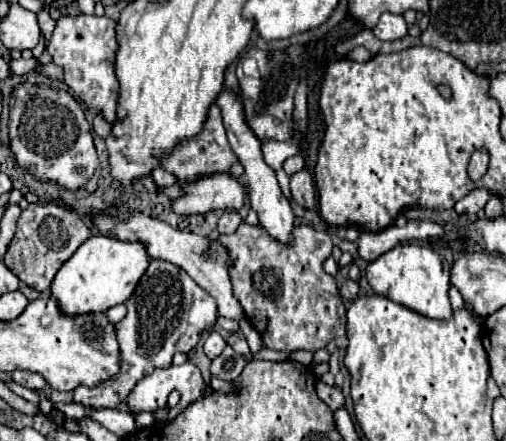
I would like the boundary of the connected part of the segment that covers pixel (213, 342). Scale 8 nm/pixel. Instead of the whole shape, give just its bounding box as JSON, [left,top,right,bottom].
[203,331,225,359]

